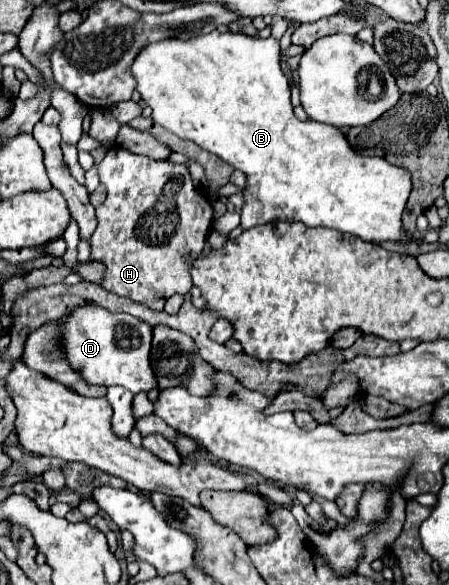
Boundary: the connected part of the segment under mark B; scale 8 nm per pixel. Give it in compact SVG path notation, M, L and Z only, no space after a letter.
M205 34L205 36L195 36L191 40L163 40L151 46L145 46L143 52L139 54L139 58L135 58L131 70L133 76L137 80L137 90L141 92L145 104L149 104L153 108L153 120L159 122L163 128L171 130L173 134L193 140L197 146L201 146L203 150L219 156L221 160L229 162L231 166L235 166L237 170L241 170L247 176L247 184L243 188L243 212L241 212L241 228L249 230L253 226L259 224L267 224L273 220L301 220L307 226L327 226L327 228L335 228L339 232L349 232L355 234L359 238L363 238L365 242L371 244L381 244L381 242L397 242L397 244L409 244L415 240L415 236L407 234L403 230L403 210L407 204L407 198L411 194L411 174L405 168L393 166L387 160L379 158L379 156L361 156L357 154L351 144L347 142L345 134L329 124L317 124L313 120L299 120L293 114L293 106L289 100L289 82L279 66L279 40L275 38L259 38L259 36L245 36L245 34Z

